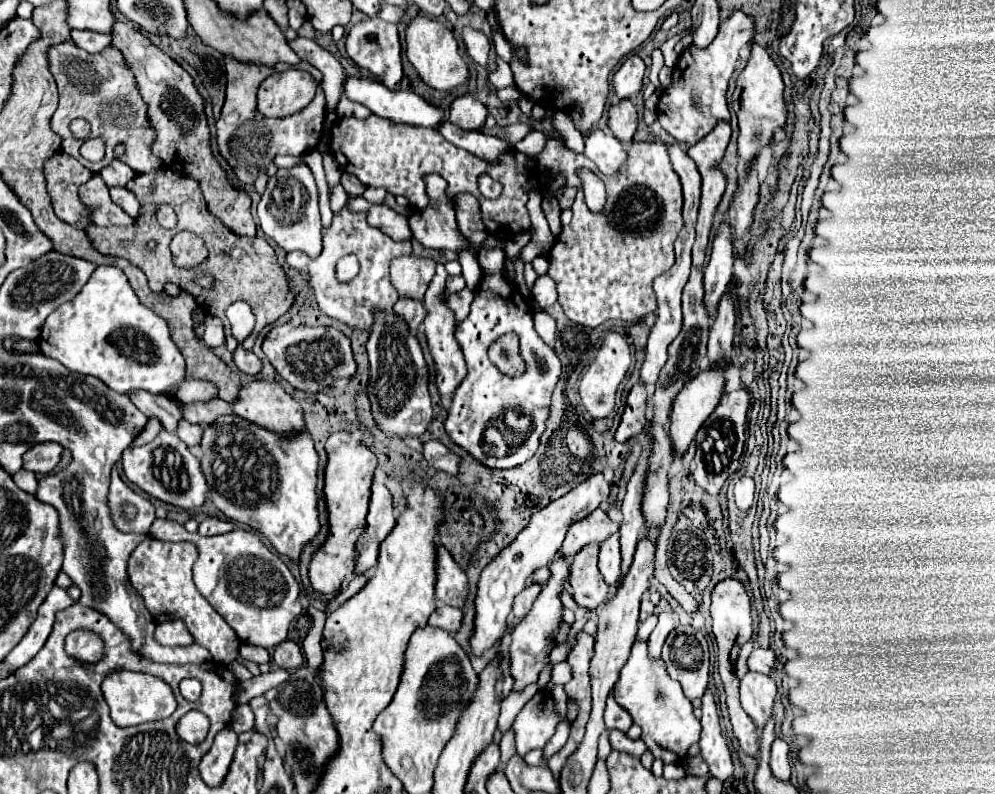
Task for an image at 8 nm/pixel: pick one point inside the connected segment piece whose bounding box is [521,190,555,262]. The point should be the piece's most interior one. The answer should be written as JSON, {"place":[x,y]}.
{"place":[542,239]}

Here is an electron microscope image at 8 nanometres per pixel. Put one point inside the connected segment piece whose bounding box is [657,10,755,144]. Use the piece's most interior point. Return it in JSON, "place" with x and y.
{"place":[697,100]}

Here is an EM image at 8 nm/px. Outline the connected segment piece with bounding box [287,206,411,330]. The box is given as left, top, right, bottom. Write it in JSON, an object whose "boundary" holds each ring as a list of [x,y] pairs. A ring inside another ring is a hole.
{"boundary":[[[343,206],[343,210],[339,214],[333,214],[331,226],[323,228],[321,254],[315,260],[311,260],[311,256],[307,256],[305,252],[289,252],[287,264],[295,270],[307,270],[311,274],[311,286],[313,286],[315,300],[327,316],[341,320],[341,322],[349,324],[351,328],[367,330],[373,324],[373,310],[375,308],[381,308],[381,310],[393,308],[395,300],[399,298],[397,290],[393,288],[393,284],[389,280],[389,262],[397,256],[409,256],[409,254],[411,254],[409,240],[395,242],[387,234],[379,232],[379,228],[371,228],[367,224],[365,212],[351,212],[347,206]],[[349,252],[359,258],[361,272],[349,284],[339,284],[335,280],[335,264],[341,256],[345,256]]]}

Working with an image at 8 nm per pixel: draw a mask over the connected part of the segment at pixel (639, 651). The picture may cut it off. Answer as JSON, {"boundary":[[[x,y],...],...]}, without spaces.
{"boundary":[[[637,640],[633,644],[631,656],[621,668],[621,676],[614,686],[614,697],[617,704],[629,712],[633,724],[641,728],[641,740],[645,746],[665,764],[679,764],[685,760],[689,746],[699,742],[701,724],[693,716],[691,702],[683,696],[681,686],[669,678],[663,658],[651,660],[647,642]]]}

